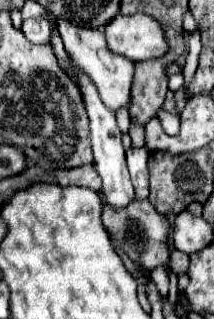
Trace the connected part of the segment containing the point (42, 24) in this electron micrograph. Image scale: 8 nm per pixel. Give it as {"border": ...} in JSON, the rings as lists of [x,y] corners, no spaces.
{"border":[[[36,18],[36,20],[26,20],[22,24],[24,36],[32,44],[50,44],[50,22],[46,18]]]}

